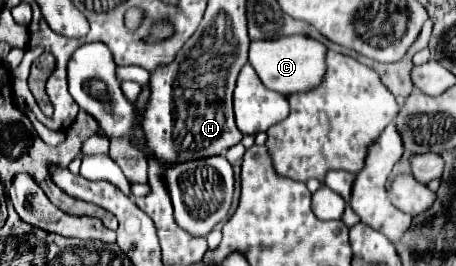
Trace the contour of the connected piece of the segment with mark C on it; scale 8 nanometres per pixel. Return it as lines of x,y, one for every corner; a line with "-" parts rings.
280,36
276,40
254,40
250,42
248,54
248,62
256,70
258,78
266,84
266,88
276,90
284,96
318,86
326,70
326,46
308,36

